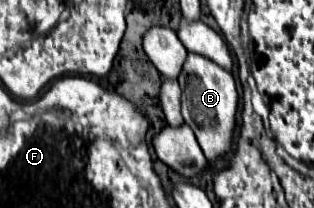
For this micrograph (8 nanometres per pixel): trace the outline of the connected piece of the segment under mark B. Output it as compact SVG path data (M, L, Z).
M187 53L187 61L183 63L183 69L179 73L179 87L181 87L183 119L193 129L205 157L213 161L215 157L227 155L233 147L235 113L239 101L233 75L203 55Z

